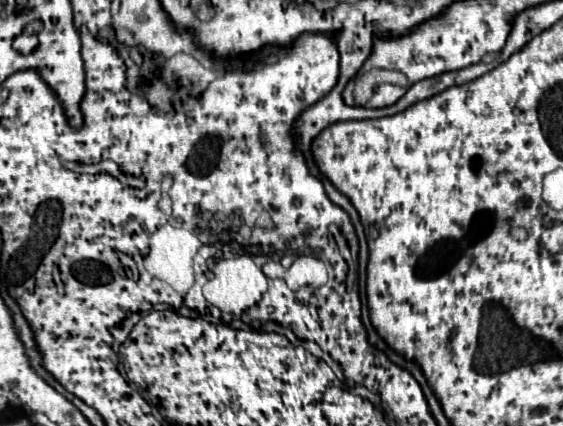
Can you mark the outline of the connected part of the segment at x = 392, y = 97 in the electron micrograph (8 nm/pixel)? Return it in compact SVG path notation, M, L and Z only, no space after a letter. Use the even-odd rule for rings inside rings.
M378 85L372 95L372 107L388 107L394 105L402 95L406 93L406 87L394 87L394 85Z

